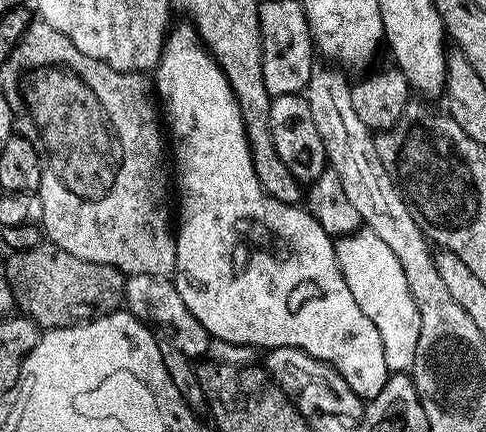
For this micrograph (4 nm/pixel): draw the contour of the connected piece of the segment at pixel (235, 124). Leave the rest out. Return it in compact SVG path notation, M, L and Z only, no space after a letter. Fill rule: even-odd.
M189 25L175 26L167 34L166 44L162 46L162 60L152 72L152 83L156 88L157 98L160 100L161 110L164 112L164 123L168 128L168 143L172 148L172 167L178 170L176 175L176 195L182 198L182 224L177 224L176 238L176 265L172 282L174 288L180 293L184 305L192 312L192 317L204 325L204 329L210 335L211 340L219 343L243 343L255 349L269 349L271 347L295 347L312 357L316 357L321 363L334 367L348 381L348 389L356 393L359 399L369 401L384 389L387 379L392 372L388 369L388 361L384 361L384 341L380 341L380 333L368 317L364 317L364 309L356 305L356 297L352 297L352 289L348 289L348 281L344 281L344 273L338 264L338 249L335 240L319 225L309 211L293 203L281 203L276 197L268 197L256 181L256 169L252 169L252 157L250 146L246 140L246 130L242 114L238 108L236 97L224 77L224 73L218 67L218 63L202 45L197 31ZM214 103L227 103L230 106L230 115L226 115L214 127Z

